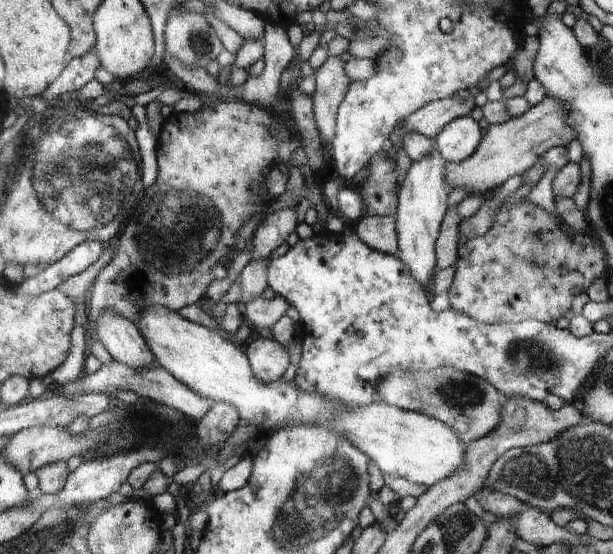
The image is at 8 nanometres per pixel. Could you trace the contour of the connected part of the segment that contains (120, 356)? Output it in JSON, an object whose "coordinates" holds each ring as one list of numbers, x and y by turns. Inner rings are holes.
{"coordinates":[[107,310,98,332,103,345,117,363,135,369,159,366,142,329,132,319]]}

